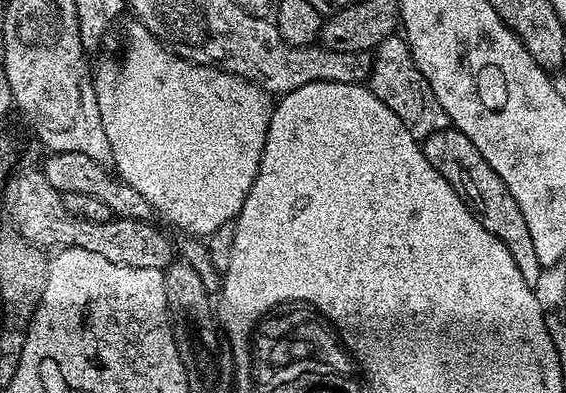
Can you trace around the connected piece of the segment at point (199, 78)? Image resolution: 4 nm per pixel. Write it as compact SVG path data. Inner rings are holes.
M132 23L127 29L127 50L123 53L123 62L118 65L115 61L107 61L103 69L96 68L93 73L95 90L97 91L97 107L103 109L103 126L105 136L111 141L111 159L117 166L118 176L129 183L129 187L137 187L141 195L151 202L152 210L160 213L171 225L184 229L187 235L210 235L221 227L221 223L235 221L239 216L242 205L249 195L249 187L259 174L261 155L265 147L265 135L269 131L273 101L264 89L248 81L245 77L238 77L235 73L227 73L224 69L214 69L211 65L194 65L192 61L178 57L176 53L168 51L155 40L149 30L138 23Z

